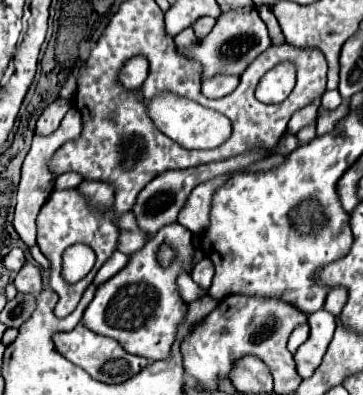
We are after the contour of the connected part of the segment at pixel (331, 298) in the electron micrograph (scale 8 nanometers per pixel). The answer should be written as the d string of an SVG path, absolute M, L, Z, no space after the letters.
M341 286L331 288L329 294L327 294L327 300L325 300L323 308L329 310L329 312L333 312L335 316L339 316L341 310L343 310L343 306L345 306L345 300L347 300L347 288L341 288Z

